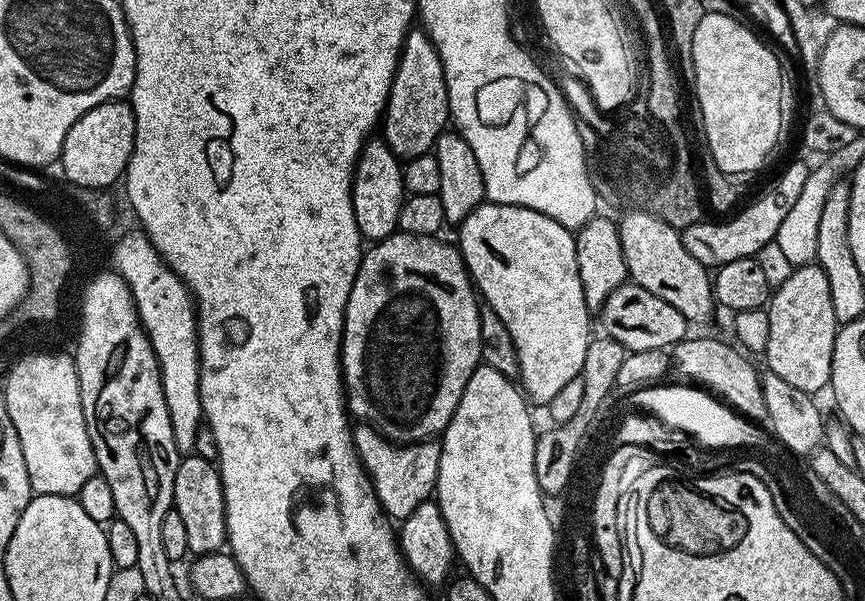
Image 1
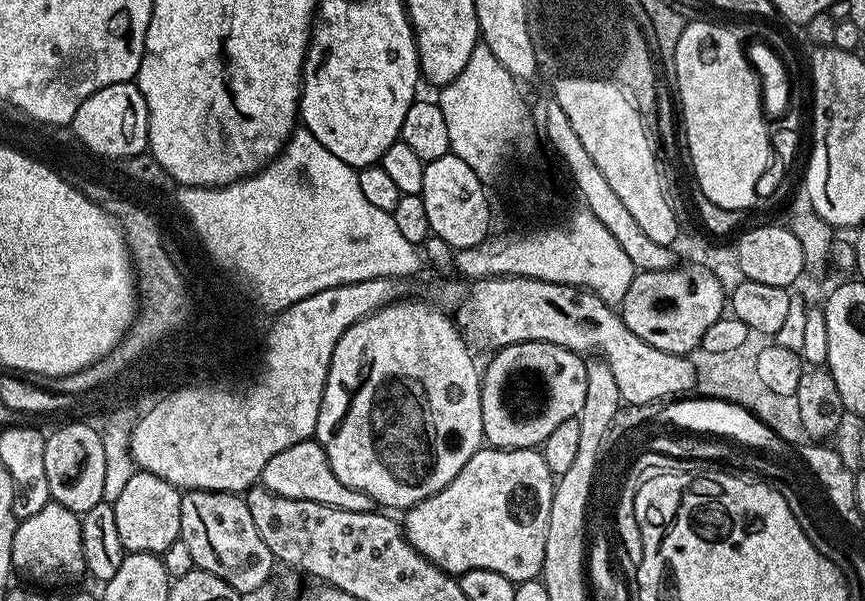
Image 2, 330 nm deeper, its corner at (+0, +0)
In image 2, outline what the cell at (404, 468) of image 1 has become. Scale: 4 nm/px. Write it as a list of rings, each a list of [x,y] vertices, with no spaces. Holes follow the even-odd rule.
[[[314,438],[303,440],[294,446],[286,446],[286,450],[282,450],[282,454],[274,454],[274,458],[270,458],[270,462],[266,462],[259,483],[279,496],[322,502],[326,506],[334,506],[342,510],[367,512],[374,504],[373,500],[364,492],[346,486],[346,482],[338,482],[338,478],[326,458],[326,450]]]

